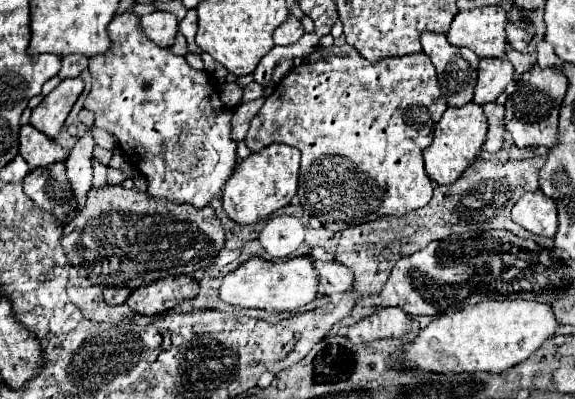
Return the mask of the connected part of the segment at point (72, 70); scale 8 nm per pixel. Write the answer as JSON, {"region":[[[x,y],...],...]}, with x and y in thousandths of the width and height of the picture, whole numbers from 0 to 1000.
{"region":[[[110,140],[106,145],[106,155],[110,155],[110,170],[106,170],[106,180],[103,180],[103,195],[120,195],[120,190],[137,190],[148,170],[151,170],[151,145],[144,145],[144,140]]]}

